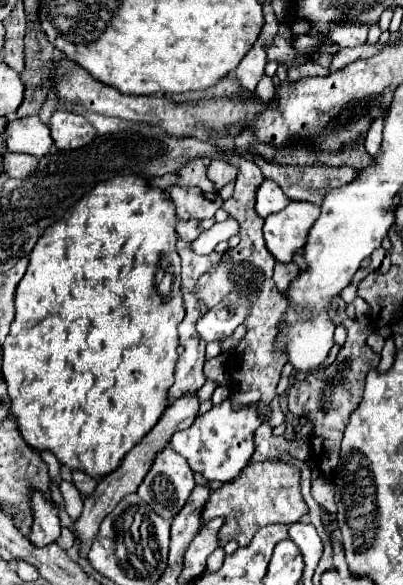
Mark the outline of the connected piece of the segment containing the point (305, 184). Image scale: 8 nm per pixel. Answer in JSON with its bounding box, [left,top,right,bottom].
[252,155,356,205]

